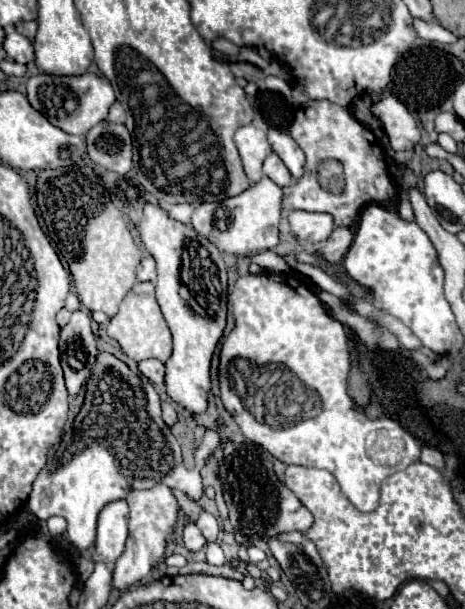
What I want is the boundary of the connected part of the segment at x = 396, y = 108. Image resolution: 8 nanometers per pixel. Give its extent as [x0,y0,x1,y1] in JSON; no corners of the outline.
[371,96,421,150]

